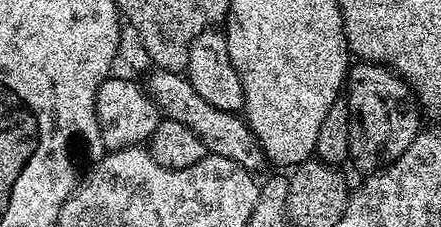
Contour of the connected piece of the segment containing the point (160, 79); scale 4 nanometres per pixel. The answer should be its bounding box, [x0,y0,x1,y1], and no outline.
[145,69,265,173]

